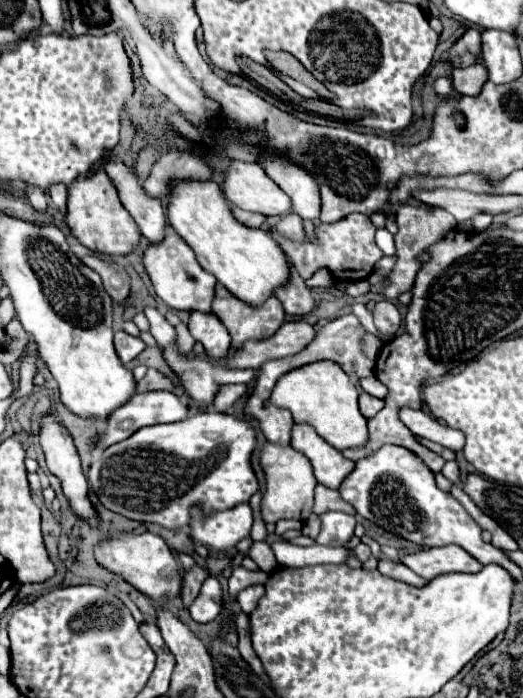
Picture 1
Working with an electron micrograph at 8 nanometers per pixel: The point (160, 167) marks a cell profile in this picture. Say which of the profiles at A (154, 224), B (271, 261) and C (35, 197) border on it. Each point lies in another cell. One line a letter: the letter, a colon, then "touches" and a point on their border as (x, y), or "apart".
A: touches (147, 194)
B: touches (185, 181)
C: apart

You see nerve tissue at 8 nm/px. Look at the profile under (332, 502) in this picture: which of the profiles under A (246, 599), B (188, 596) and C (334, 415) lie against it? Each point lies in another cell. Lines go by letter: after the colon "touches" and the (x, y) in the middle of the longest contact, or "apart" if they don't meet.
A: apart
B: apart
C: apart

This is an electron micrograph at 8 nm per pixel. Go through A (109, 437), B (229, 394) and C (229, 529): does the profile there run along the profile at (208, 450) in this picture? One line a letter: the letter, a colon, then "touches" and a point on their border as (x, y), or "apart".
A: touches (150, 425)
B: touches (219, 412)
C: touches (224, 509)

